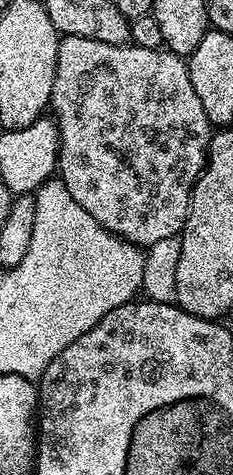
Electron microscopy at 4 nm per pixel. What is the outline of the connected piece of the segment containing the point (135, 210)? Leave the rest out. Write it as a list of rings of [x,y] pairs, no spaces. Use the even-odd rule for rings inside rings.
[[[79,35],[62,36],[57,42],[57,74],[53,84],[51,113],[57,122],[57,134],[61,140],[61,152],[57,154],[59,180],[71,191],[71,199],[95,219],[108,233],[129,241],[132,245],[148,247],[157,245],[159,239],[171,239],[178,236],[185,227],[189,214],[189,204],[193,194],[193,184],[198,175],[205,169],[205,155],[209,151],[211,126],[207,119],[207,111],[203,111],[203,103],[199,103],[199,95],[195,95],[195,87],[191,87],[191,75],[186,58],[176,53],[160,49],[138,49],[136,45],[112,45],[99,39],[83,39]]]

